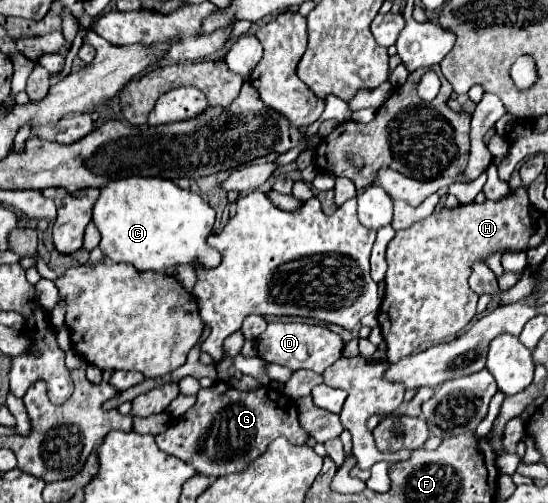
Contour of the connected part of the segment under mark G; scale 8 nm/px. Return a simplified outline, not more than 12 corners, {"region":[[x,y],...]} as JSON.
{"region":[[272,387],[198,391],[158,447],[218,479],[270,441],[304,445],[298,407]]}

